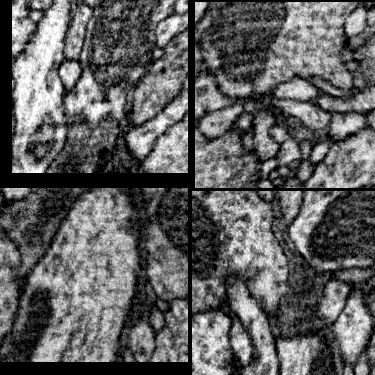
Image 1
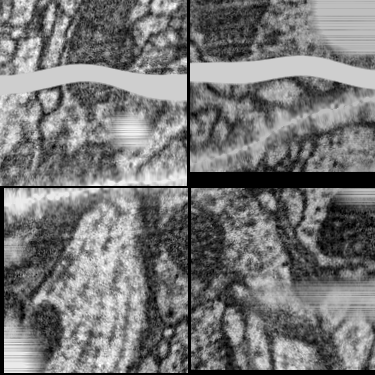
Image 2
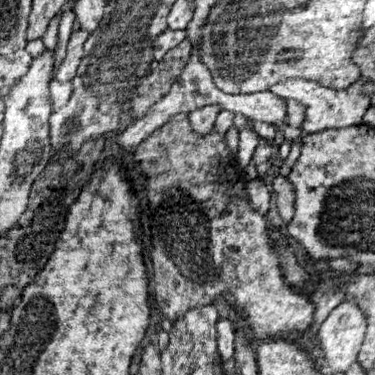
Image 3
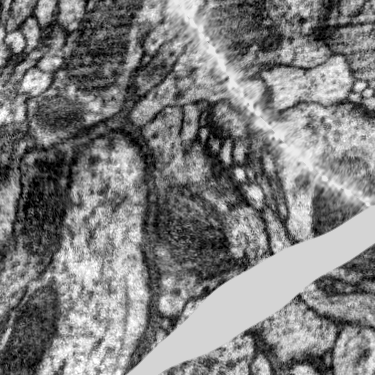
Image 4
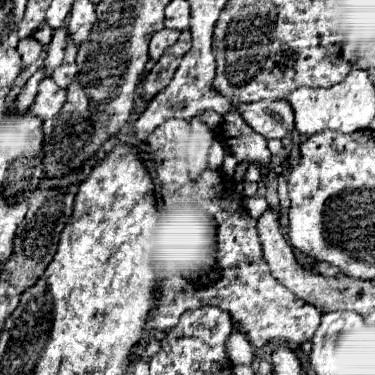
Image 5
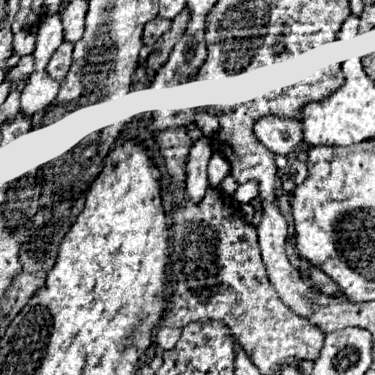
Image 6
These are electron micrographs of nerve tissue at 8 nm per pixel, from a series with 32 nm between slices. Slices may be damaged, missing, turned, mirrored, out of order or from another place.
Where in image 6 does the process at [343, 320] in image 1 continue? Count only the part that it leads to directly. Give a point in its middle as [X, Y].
[346, 357]

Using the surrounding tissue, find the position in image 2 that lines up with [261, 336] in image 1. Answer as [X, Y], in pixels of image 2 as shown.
[254, 320]

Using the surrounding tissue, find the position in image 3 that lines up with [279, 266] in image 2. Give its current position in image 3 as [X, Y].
[268, 266]

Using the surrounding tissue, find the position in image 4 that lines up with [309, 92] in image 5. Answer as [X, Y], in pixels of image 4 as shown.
[289, 71]

